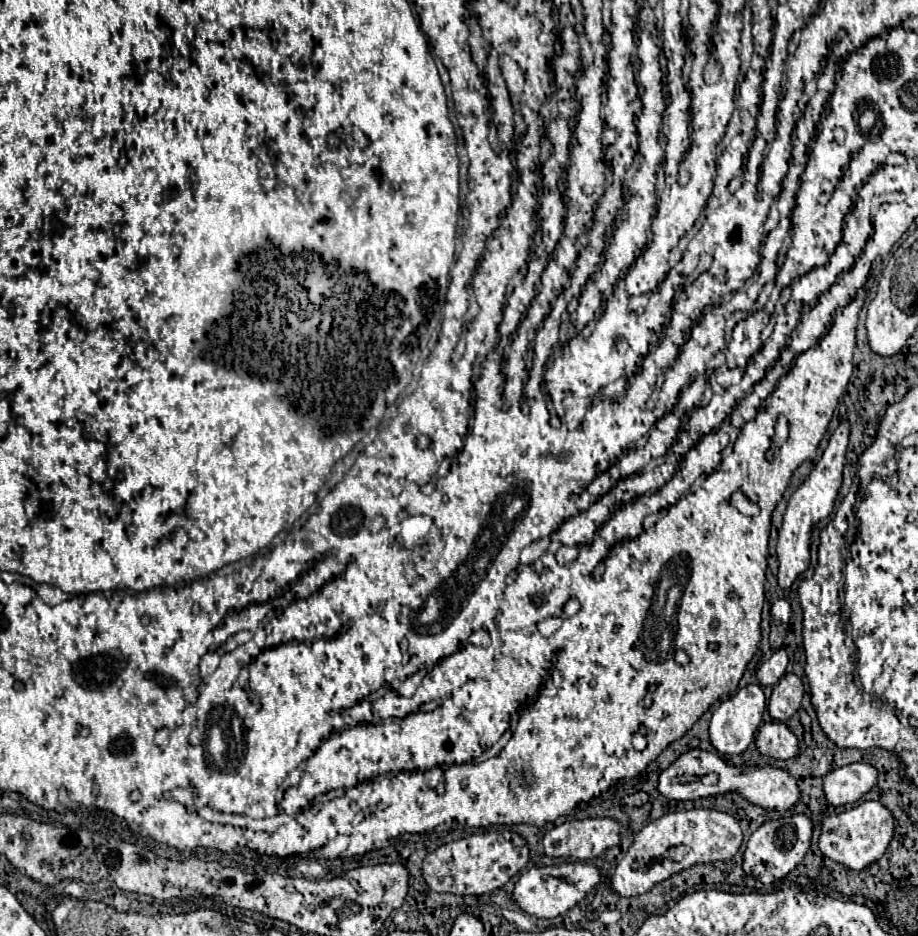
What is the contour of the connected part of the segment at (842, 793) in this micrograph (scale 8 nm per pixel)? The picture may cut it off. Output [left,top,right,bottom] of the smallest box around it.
[825,763,877,805]

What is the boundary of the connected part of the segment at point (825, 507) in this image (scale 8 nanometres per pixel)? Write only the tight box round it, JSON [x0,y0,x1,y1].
[777,423,849,589]

